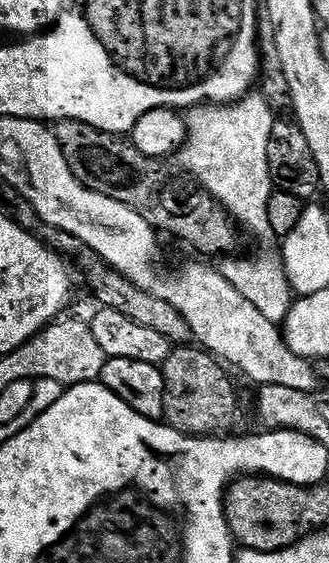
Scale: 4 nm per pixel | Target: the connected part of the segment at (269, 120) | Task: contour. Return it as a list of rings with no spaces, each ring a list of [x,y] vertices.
[[[260,93],[244,95],[235,103],[235,111],[223,111],[219,105],[192,107],[185,115],[187,141],[182,144],[177,155],[184,163],[182,166],[191,167],[190,174],[231,214],[244,232],[252,231],[257,238],[268,240],[272,238],[269,229],[269,197],[273,190],[269,173],[269,133],[273,133],[276,118],[276,112],[271,111]]]

